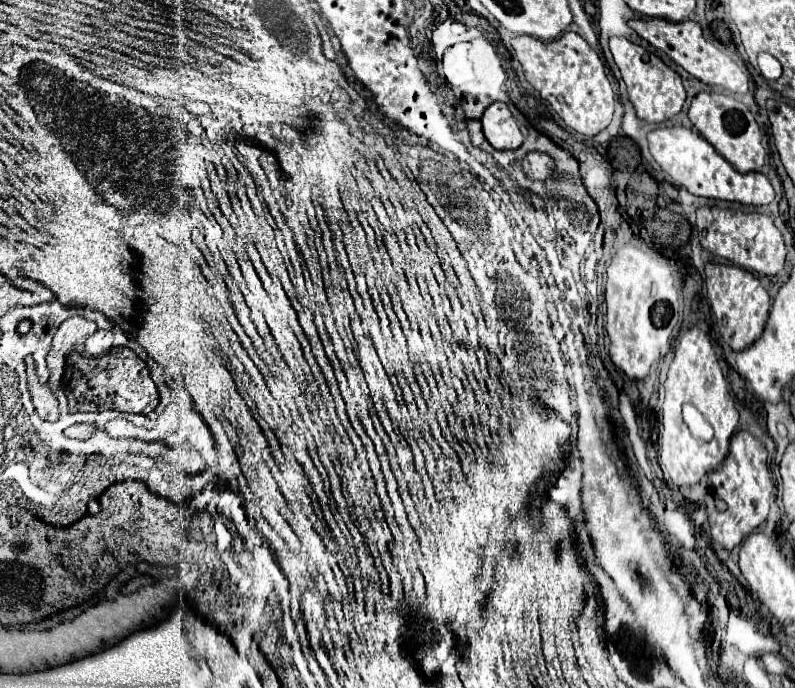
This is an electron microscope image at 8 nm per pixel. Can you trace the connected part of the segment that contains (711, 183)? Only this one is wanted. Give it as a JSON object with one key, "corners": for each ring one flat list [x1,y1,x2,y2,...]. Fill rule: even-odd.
{"corners":[[681,125,657,127,649,133,649,151,653,159,661,165,661,169,669,173,673,181,685,187,691,195,739,201,745,205,767,205,775,199,775,191,763,173,751,171,741,175,693,129,685,129]]}

